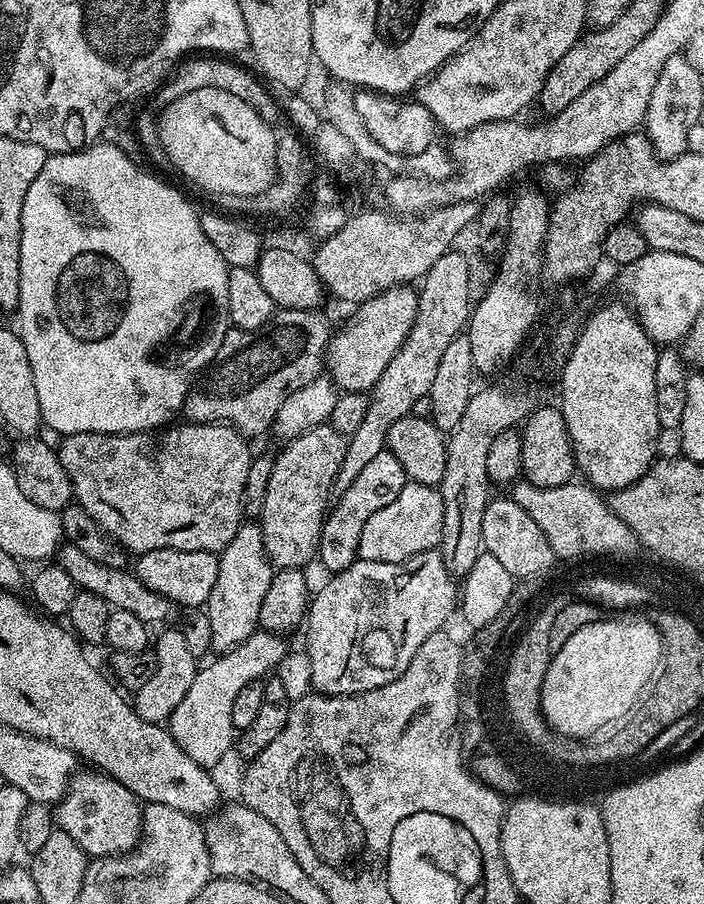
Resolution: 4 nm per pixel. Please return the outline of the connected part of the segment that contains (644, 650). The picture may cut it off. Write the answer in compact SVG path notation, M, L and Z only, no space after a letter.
M597 618L593 624L582 626L566 641L566 646L555 649L546 670L546 678L540 691L540 712L550 729L559 736L569 738L591 737L600 728L615 725L637 705L642 686L649 681L656 661L658 644L661 641L659 630L651 619L644 620L604 620Z

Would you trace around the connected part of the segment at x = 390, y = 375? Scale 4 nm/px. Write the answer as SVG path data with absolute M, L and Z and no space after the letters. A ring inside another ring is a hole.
M458 250L442 254L422 277L418 295L418 314L414 318L414 326L410 328L410 334L406 342L402 342L398 354L390 358L390 366L382 370L382 378L378 378L373 386L366 415L362 417L358 430L347 437L346 454L334 478L333 497L346 494L346 489L354 482L354 478L358 478L358 473L379 452L385 451L390 426L394 426L398 418L412 415L414 402L427 396L430 386L434 386L434 377L446 346L450 346L450 342L454 342L454 338L465 331L470 315L468 299L472 296L472 268L468 265L467 258Z

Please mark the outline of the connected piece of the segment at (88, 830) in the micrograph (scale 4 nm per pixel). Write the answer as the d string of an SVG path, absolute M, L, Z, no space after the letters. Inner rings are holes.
M99 770L77 771L68 781L68 790L54 808L54 824L74 842L89 858L119 856L132 851L142 835L142 804L122 782L104 775Z

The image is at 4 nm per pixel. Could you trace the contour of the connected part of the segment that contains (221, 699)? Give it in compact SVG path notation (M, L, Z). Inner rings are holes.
M257 630L250 638L246 638L244 644L239 644L234 650L217 655L213 664L208 664L205 668L203 665L197 671L194 682L190 682L190 690L186 690L186 698L182 698L182 702L178 702L178 710L174 710L170 721L170 731L178 742L178 746L184 748L186 754L190 754L190 758L194 758L194 762L198 762L198 766L209 770L215 769L215 764L222 763L224 755L231 748L233 751L234 741L238 736L234 718L230 718L230 714L234 711L234 698L238 698L238 693L246 690L246 686L263 681L269 674L275 673L286 651L284 640L283 635Z

